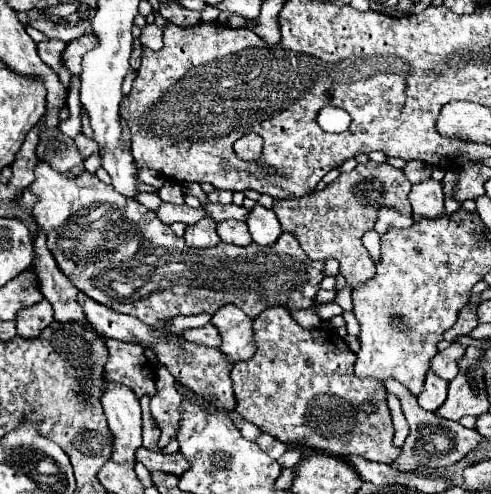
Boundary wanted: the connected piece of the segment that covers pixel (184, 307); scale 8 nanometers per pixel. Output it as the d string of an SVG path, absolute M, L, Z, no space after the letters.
M39 160L35 166L35 182L29 190L39 196L37 206L33 206L33 218L47 232L47 246L55 256L57 266L65 276L69 276L77 290L95 302L119 310L121 314L141 318L141 322L149 326L157 326L157 320L173 318L177 314L215 314L215 310L227 302L235 302L251 318L257 318L261 310L273 304L289 302L293 308L307 308L313 304L323 280L323 262L305 256L295 234L291 232L283 232L271 246L259 246L255 242L249 246L235 246L221 242L213 248L195 250L189 248L183 238L175 236L173 230L155 216L155 212L119 194L113 186L103 184L87 170L81 174L63 174L49 162Z

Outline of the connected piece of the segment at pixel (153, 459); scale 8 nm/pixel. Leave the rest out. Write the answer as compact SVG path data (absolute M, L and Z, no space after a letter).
M141 446L136 450L135 455L136 461L144 464L149 471L169 472L169 474L181 476L189 468L189 464L185 462L181 452L177 452L177 454L163 454L159 450L155 452Z

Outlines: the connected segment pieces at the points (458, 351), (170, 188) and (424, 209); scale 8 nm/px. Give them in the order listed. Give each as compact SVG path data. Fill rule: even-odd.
M457 344L449 346L449 348L443 350L443 352L437 352L437 354L433 356L433 360L431 360L429 372L437 374L437 376L443 378L443 380L455 378L455 374L457 374L457 360L461 358L463 352L465 352L465 348L463 348L463 346L457 346Z
M167 180L167 182L163 184L163 188L159 188L157 194L159 194L159 198L161 198L163 202L171 202L171 204L183 204L183 202L185 202L181 188L179 188L175 182L171 182L171 180Z
M427 180L421 184L415 184L409 192L409 202L413 206L415 216L425 216L425 218L445 218L445 208L443 208L443 190L441 182L437 180Z

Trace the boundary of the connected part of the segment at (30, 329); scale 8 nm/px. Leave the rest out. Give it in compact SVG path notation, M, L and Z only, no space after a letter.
M43 300L17 314L17 334L23 338L37 338L39 330L53 322L53 306Z

